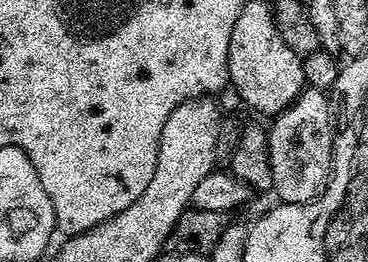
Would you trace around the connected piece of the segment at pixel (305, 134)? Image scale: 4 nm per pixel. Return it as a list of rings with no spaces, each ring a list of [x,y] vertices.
[[[304,87],[293,103],[270,121],[267,128],[267,153],[271,167],[270,187],[275,188],[284,204],[311,204],[327,189],[331,181],[331,158],[335,155],[335,129],[333,104],[327,101],[328,93],[322,88]]]

